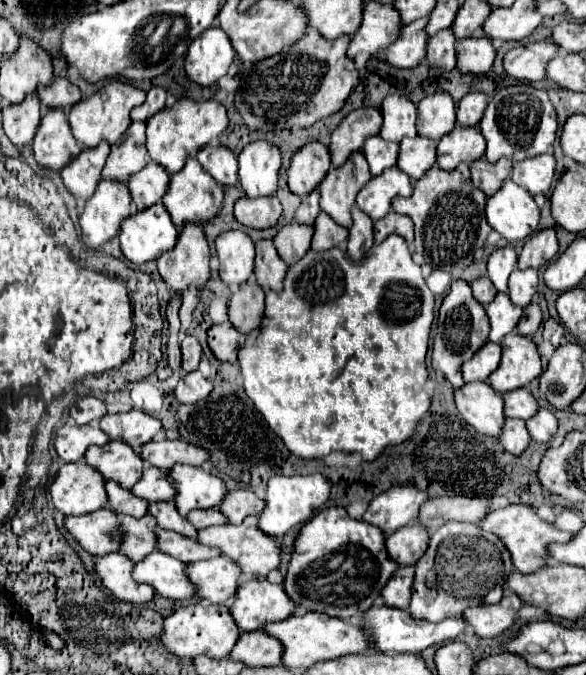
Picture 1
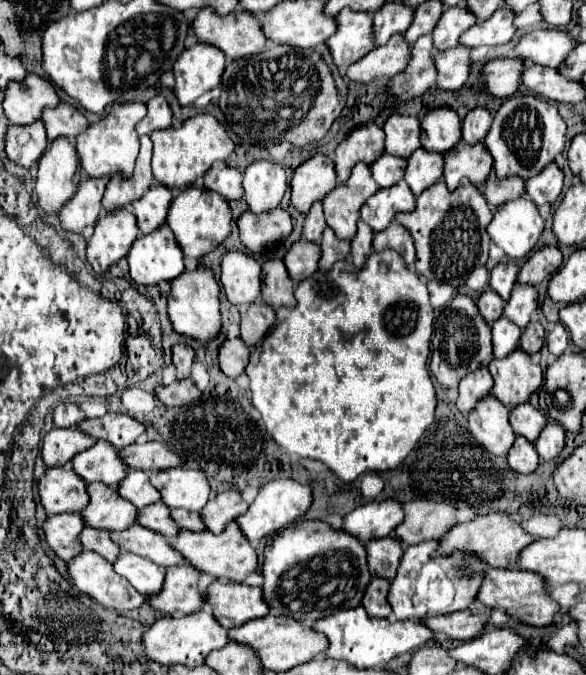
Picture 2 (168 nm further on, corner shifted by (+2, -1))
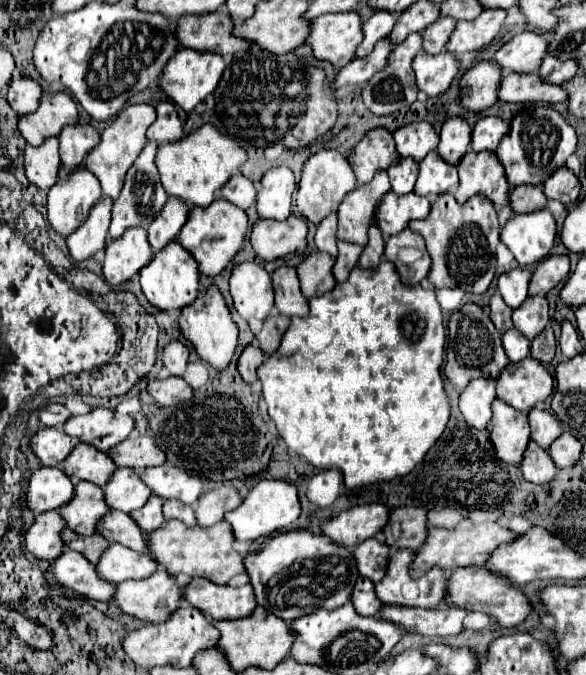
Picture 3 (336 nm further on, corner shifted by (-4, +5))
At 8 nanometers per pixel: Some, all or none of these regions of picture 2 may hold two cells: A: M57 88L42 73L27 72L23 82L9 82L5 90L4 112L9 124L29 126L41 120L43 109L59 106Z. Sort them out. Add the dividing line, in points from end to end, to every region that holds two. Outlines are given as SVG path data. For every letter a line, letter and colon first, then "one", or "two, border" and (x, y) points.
A: one

